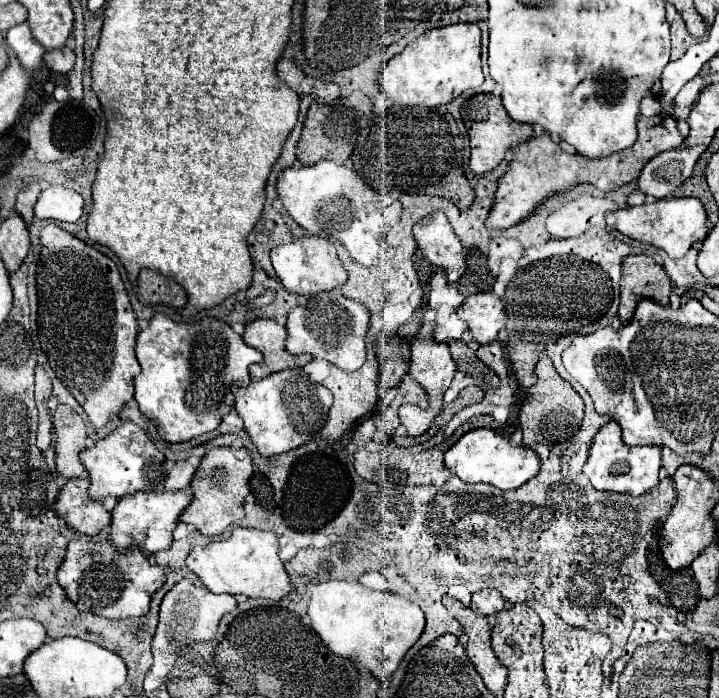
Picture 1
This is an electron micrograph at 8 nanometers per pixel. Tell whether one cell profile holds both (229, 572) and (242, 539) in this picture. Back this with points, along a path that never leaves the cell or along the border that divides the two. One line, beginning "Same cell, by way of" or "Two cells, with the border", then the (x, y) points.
Same cell, by way of (237, 556)

